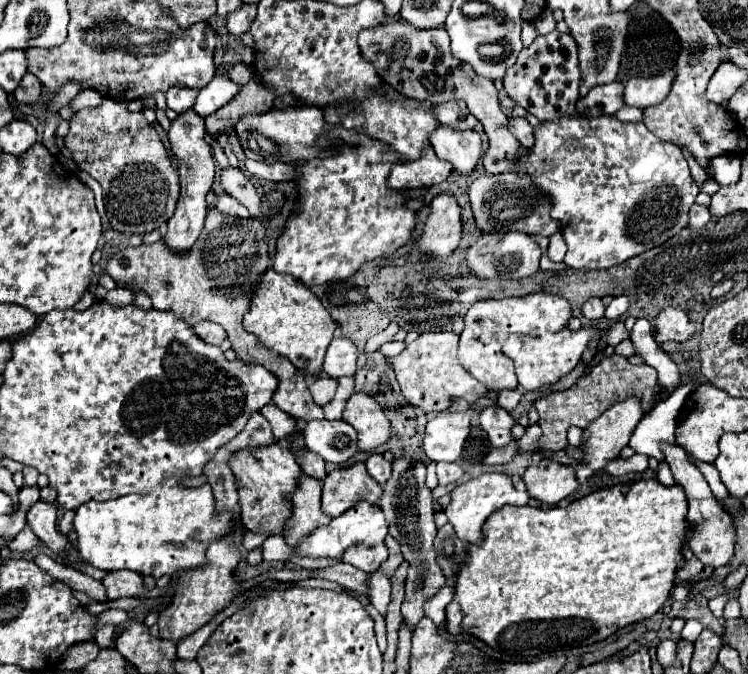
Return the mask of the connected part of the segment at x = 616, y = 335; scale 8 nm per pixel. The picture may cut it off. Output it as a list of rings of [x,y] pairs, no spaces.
[[[617,321],[617,323],[613,323],[609,329],[607,329],[607,333],[605,333],[605,337],[607,337],[607,343],[609,345],[617,345],[617,343],[621,343],[623,339],[627,339],[631,335],[631,331],[627,331],[625,327],[623,327],[623,323],[621,321]]]

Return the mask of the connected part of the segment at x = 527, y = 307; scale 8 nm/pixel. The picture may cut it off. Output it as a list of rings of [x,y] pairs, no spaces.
[[[529,293],[523,297],[477,301],[469,307],[469,311],[463,317],[465,329],[459,335],[461,365],[489,391],[499,393],[503,389],[517,389],[517,367],[523,345],[535,343],[565,329],[571,317],[573,311],[569,301],[551,293]]]

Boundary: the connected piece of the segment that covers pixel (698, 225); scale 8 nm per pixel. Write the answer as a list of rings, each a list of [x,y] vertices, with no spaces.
[[[695,203],[695,205],[691,205],[691,211],[689,211],[689,225],[687,225],[687,229],[689,231],[699,231],[699,229],[703,229],[709,223],[709,219],[711,219],[709,209]]]

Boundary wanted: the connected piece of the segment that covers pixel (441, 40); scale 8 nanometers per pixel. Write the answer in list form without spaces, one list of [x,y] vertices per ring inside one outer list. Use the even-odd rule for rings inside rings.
[[[387,21],[375,29],[361,31],[359,47],[365,59],[377,65],[377,73],[395,91],[407,97],[425,99],[433,105],[451,99],[463,99],[469,111],[483,123],[483,129],[489,137],[489,149],[485,151],[483,157],[485,169],[497,175],[497,173],[507,173],[515,167],[515,163],[519,161],[521,143],[509,133],[509,117],[499,107],[497,89],[493,81],[477,75],[473,67],[461,63],[451,55],[449,35],[443,27],[415,29],[405,21]]]

